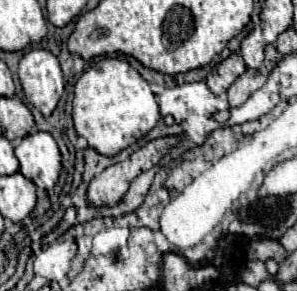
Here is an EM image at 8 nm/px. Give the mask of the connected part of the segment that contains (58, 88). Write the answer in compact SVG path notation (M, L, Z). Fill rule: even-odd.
M30 50L22 56L18 78L28 102L50 116L64 94L64 78L58 58L48 50Z

